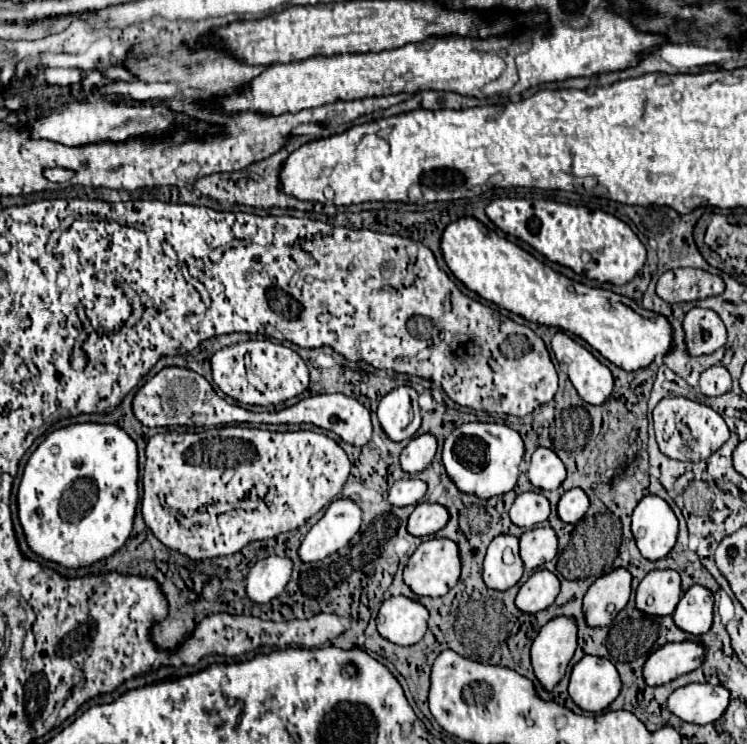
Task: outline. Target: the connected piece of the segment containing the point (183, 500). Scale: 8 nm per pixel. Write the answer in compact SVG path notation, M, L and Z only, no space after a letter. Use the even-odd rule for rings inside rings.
M221 427L207 429L205 433L159 433L149 438L145 457L143 519L165 547L189 557L239 553L253 541L273 539L279 533L299 529L341 493L351 467L345 451L323 433L277 433L255 427Z

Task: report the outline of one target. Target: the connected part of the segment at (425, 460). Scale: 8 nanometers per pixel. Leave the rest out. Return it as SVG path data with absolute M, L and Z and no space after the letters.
M433 435L413 437L401 453L401 469L413 475L425 471L431 465L435 451L437 451L437 439Z

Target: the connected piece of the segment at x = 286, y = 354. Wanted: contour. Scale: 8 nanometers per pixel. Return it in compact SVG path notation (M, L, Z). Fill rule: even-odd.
M245 341L217 351L211 359L215 385L239 405L271 407L293 399L309 389L309 369L291 349L273 341Z

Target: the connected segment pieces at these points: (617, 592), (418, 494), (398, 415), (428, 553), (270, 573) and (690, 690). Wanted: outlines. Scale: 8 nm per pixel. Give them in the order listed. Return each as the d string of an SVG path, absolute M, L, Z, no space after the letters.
M615 569L603 577L599 577L591 587L589 591L585 593L583 597L583 613L585 613L585 621L589 627L607 627L611 625L611 615L607 613L607 605L615 605L617 611L621 611L627 601L629 601L629 595L631 595L631 573L627 569Z
M401 479L397 481L387 495L387 501L395 507L407 507L419 503L419 499L425 495L427 485L421 479Z
M397 387L387 393L377 409L379 423L391 441L405 441L415 435L421 425L417 393L411 387Z
M427 539L409 557L403 581L417 595L441 597L459 581L459 573L457 545L451 539Z
M271 555L263 561L257 561L245 581L247 597L253 603L269 603L289 583L291 569L293 569L293 563L287 557Z
M689 683L669 695L667 707L679 719L693 725L707 725L721 719L729 705L729 691L721 685Z

